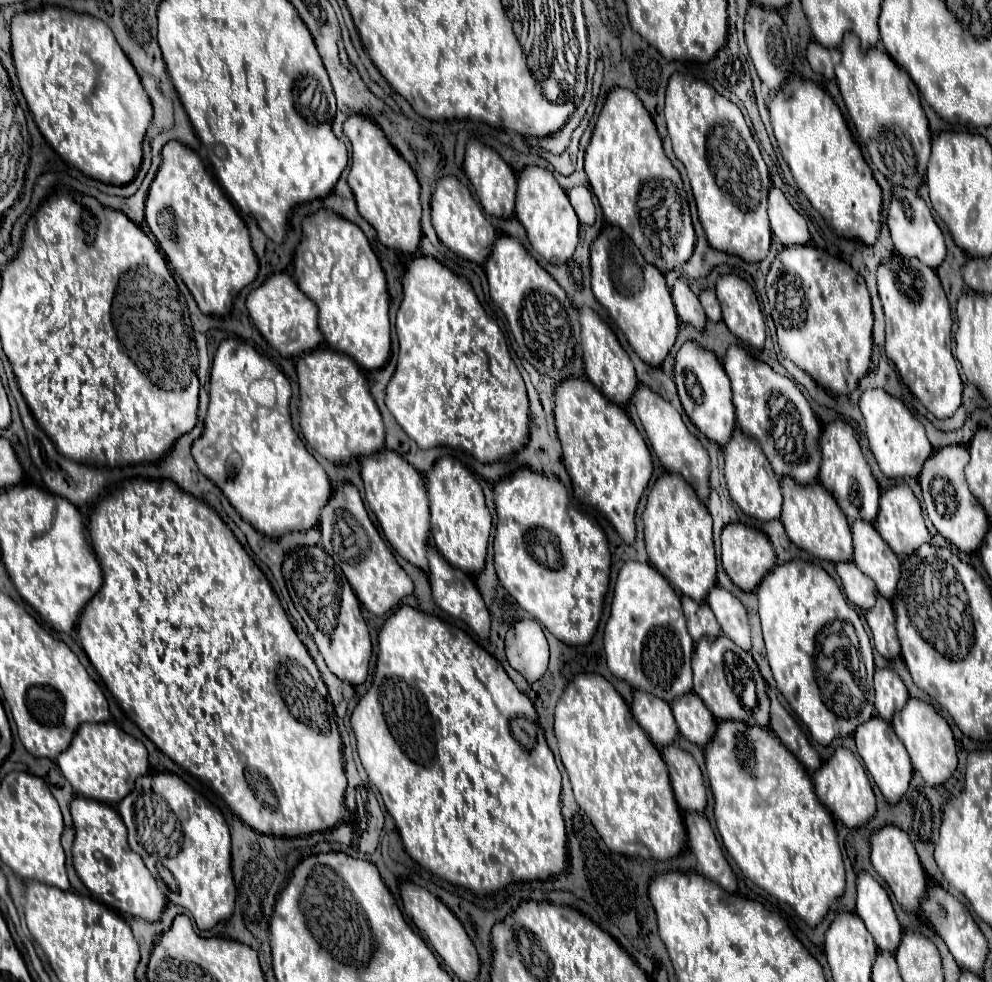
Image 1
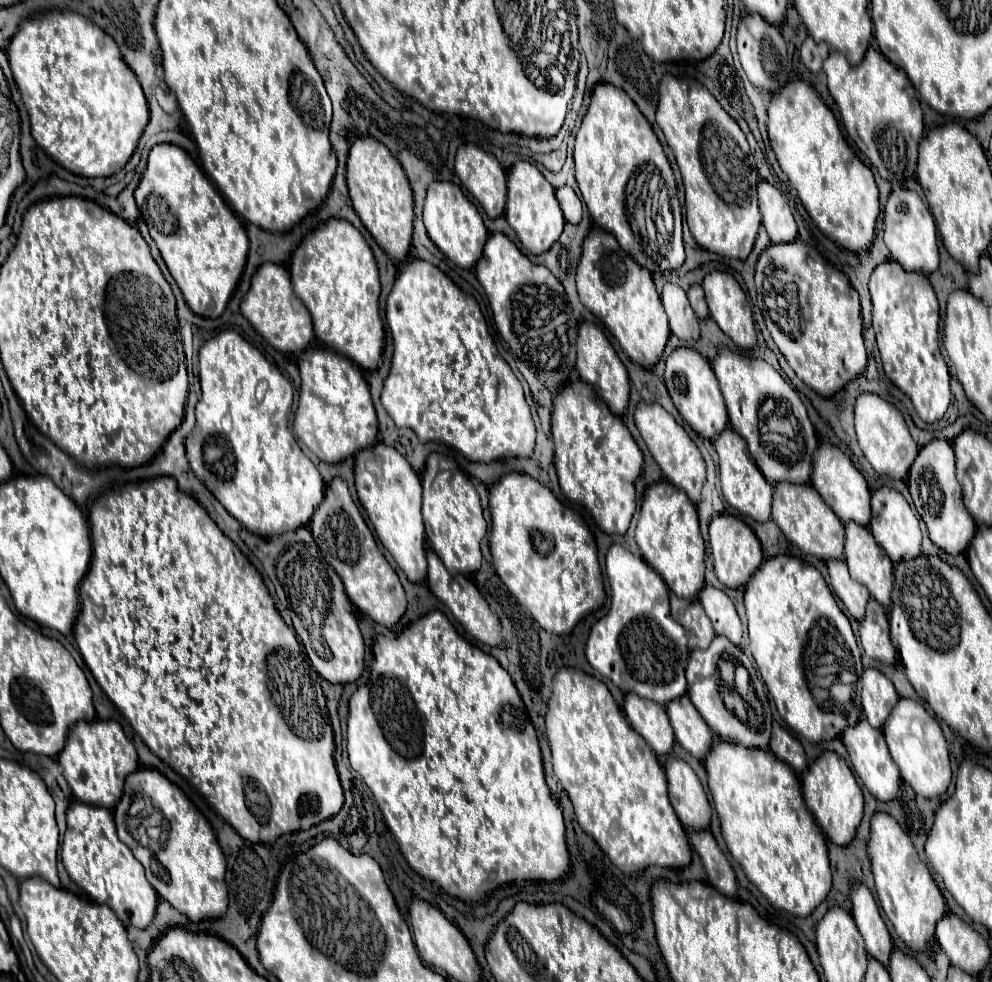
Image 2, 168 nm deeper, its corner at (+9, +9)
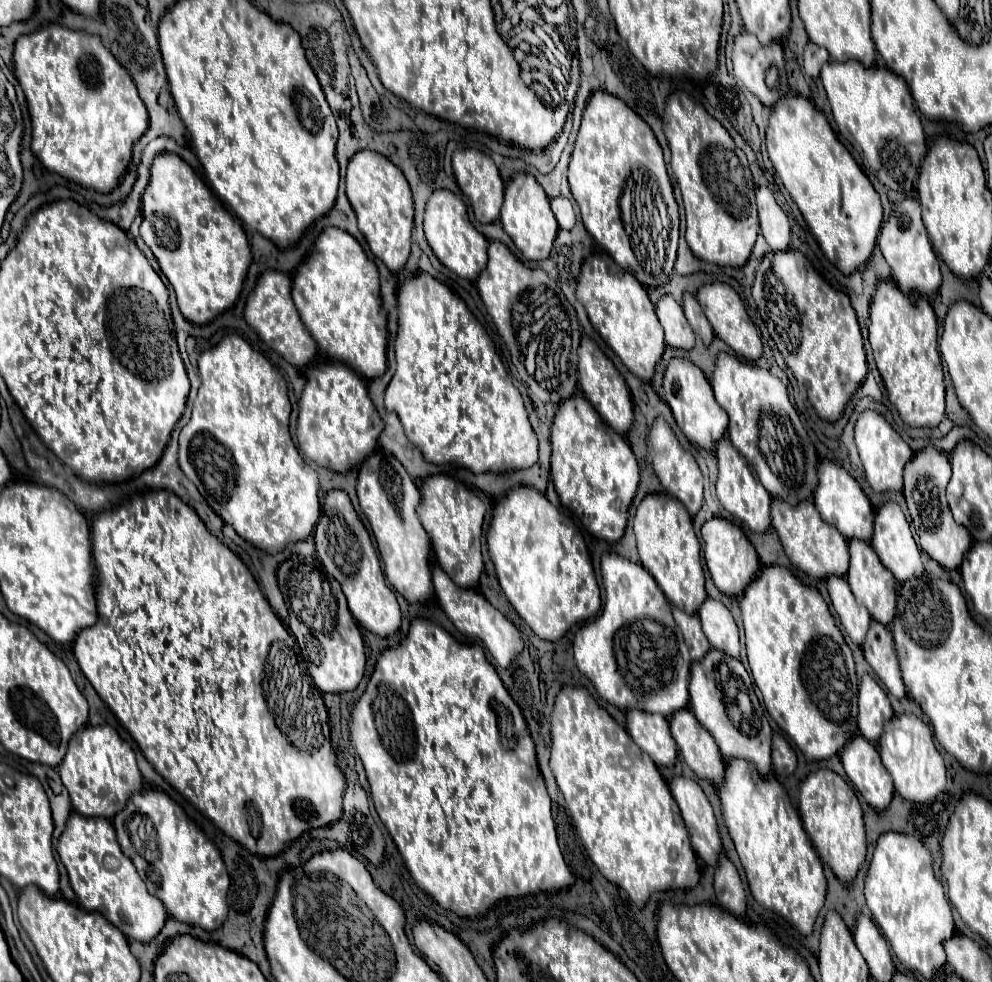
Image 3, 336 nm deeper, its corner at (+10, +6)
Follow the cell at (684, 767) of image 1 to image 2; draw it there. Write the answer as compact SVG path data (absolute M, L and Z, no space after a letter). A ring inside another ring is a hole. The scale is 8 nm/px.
M669 756L665 762L665 776L669 782L669 800L683 826L709 828L709 800L693 768L685 760Z

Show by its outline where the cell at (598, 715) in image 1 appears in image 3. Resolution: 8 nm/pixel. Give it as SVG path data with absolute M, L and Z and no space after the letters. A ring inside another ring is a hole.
M564 687L558 695L556 695L556 703L554 703L554 711L552 711L552 757L550 757L550 767L554 771L554 777L556 777L556 783L566 799L566 809L568 809L568 815L572 817L572 823L576 827L576 833L588 853L588 857L592 859L592 863L598 867L598 871L614 885L618 885L620 889L624 889L628 893L628 897L632 899L632 903L636 907L644 907L650 899L652 893L656 891L668 891L668 889L692 889L698 885L700 881L700 871L698 871L698 859L696 859L696 853L690 845L690 835L688 835L688 829L684 825L684 819L678 811L678 805L674 801L674 797L670 795L670 789L668 785L664 783L660 771L656 769L656 765L650 761L650 757L632 741L632 737L628 737L626 729L622 727L622 741L616 741L616 737L620 735L620 729L618 725L614 723L614 719L592 699L592 695L584 689L584 687Z

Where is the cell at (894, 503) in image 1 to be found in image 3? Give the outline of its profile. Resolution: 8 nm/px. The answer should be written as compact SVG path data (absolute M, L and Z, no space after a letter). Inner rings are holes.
M886 503L884 507L878 509L876 517L874 517L874 535L872 535L872 547L878 553L880 561L884 563L886 569L890 569L894 573L894 577L898 579L898 583L904 583L908 579L920 577L924 573L924 565L922 565L922 557L920 557L920 549L914 543L910 525L902 513L902 509L896 503Z

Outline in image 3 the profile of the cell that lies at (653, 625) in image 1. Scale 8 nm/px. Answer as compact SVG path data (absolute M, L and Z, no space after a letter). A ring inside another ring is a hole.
M610 551L602 555L602 585L606 593L602 615L578 629L578 633L574 635L572 649L578 671L594 683L594 689L606 703L622 711L640 709L670 717L672 713L676 713L676 709L686 709L692 659L688 655L688 647L684 643L680 627L672 617L670 603L656 581L640 563L632 563Z

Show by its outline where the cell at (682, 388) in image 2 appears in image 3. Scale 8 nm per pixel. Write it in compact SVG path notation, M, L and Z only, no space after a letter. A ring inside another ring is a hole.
M672 359L664 373L664 393L666 403L670 405L672 415L686 439L706 451L712 451L716 447L716 441L720 441L728 429L728 415L716 403L712 387L704 373L686 359Z

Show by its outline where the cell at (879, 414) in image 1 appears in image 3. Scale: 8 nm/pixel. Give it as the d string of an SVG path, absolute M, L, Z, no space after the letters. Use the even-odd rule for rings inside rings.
M864 411L856 423L856 447L864 465L866 481L874 491L902 491L902 471L912 459L910 447L904 439L890 427L890 423L876 411Z

